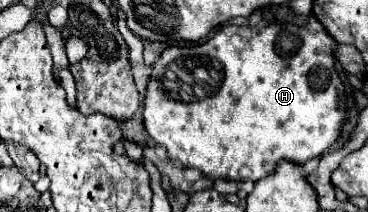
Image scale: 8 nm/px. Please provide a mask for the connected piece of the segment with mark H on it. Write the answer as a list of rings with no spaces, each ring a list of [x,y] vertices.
[[[309,16],[307,24],[303,24],[303,26],[289,24],[289,22],[285,22],[285,24],[269,22],[265,28],[223,26],[207,42],[201,42],[195,46],[169,46],[167,50],[163,50],[159,60],[153,64],[153,72],[147,82],[145,102],[143,102],[145,130],[157,144],[161,144],[167,150],[169,160],[173,160],[185,168],[197,168],[197,170],[201,170],[201,174],[205,174],[211,180],[221,178],[221,180],[235,180],[235,182],[245,182],[245,180],[257,182],[259,178],[273,172],[273,168],[277,166],[277,162],[281,158],[287,158],[295,164],[303,164],[315,156],[321,156],[337,140],[341,124],[347,118],[347,104],[345,104],[347,96],[345,96],[343,82],[341,82],[335,62],[333,62],[335,46],[337,46],[337,42],[325,32],[325,28],[321,26],[321,22],[315,16]]]

